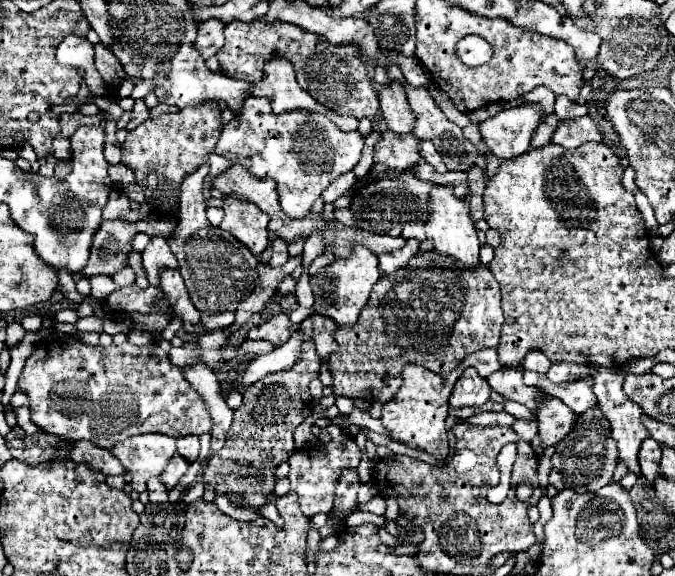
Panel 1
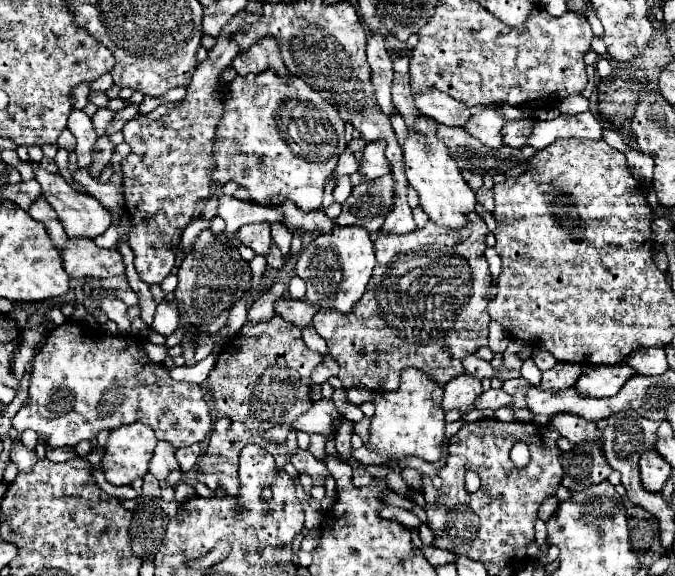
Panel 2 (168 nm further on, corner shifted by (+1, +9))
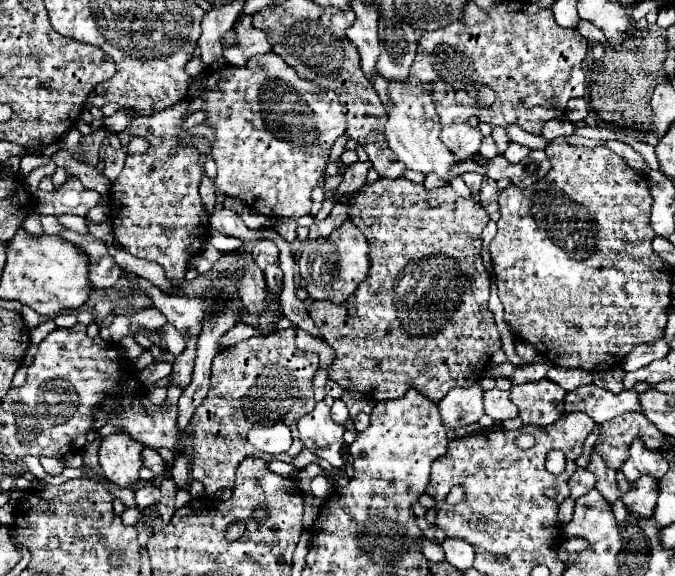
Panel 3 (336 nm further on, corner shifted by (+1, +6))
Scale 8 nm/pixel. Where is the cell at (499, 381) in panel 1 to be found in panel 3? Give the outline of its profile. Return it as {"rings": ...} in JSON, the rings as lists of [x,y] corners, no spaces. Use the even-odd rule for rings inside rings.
{"rings":[[[593,383],[581,385],[579,389],[567,393],[563,405],[565,405],[563,415],[569,415],[571,411],[581,411],[587,413],[595,423],[605,423],[623,413],[643,411],[639,403],[639,395],[635,391],[623,391],[615,395]]]}

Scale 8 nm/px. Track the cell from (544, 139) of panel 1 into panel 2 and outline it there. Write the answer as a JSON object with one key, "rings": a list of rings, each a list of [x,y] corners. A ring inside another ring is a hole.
{"rings":[[[527,118],[527,120],[515,120],[515,122],[507,122],[503,126],[503,144],[511,146],[511,148],[521,148],[527,140],[527,136],[533,130],[535,120]]]}

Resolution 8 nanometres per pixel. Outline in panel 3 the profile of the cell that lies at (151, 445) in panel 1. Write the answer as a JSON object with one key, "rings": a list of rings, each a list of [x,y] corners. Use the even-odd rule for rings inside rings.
{"rings":[[[111,433],[101,439],[99,447],[99,463],[105,471],[105,477],[121,487],[131,487],[139,479],[139,469],[143,467],[143,457],[141,457],[143,445],[137,443],[131,435],[127,433]]]}

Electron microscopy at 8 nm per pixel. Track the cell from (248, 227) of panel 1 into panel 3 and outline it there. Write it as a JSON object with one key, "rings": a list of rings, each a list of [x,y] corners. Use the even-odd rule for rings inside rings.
{"rings":[[[259,239],[259,241],[255,241],[251,255],[253,255],[253,261],[261,269],[265,269],[267,265],[279,261],[279,249],[277,249],[277,245],[271,239]]]}

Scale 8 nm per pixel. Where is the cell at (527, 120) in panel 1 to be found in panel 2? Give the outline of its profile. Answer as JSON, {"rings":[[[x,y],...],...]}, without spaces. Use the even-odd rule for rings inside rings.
{"rings":[[[483,110],[481,114],[473,114],[465,124],[463,130],[477,138],[481,144],[489,148],[503,146],[501,142],[501,128],[505,124],[505,118],[499,110]]]}

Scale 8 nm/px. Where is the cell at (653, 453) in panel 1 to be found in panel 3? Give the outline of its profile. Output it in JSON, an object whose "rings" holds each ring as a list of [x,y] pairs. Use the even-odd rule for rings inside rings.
{"rings":[[[641,475],[635,483],[631,483],[631,489],[621,497],[625,507],[629,509],[631,523],[637,523],[639,517],[651,517],[655,509],[655,501],[659,495],[659,481],[651,475]]]}

